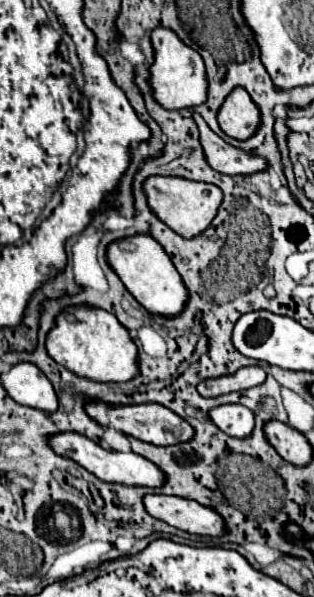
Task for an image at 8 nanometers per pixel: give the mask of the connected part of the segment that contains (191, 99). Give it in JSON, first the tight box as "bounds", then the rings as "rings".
{"bounds":[150,29,206,109],"rings":[[[154,29],[152,31],[152,47],[154,47],[154,63],[150,65],[150,87],[156,103],[164,109],[184,109],[184,107],[196,107],[204,103],[206,97],[206,77],[204,77],[204,61],[202,57],[184,45],[176,33],[170,29]]]}

